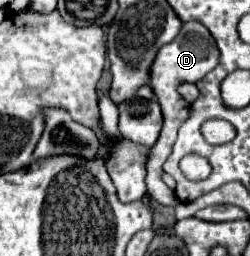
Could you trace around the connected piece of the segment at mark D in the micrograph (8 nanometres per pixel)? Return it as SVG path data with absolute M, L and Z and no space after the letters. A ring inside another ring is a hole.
M185 22L179 36L159 50L159 54L157 54L157 58L155 58L153 66L151 66L151 82L149 82L149 86L157 94L157 102L163 108L162 113L165 116L165 124L162 126L159 140L155 142L153 150L151 150L151 158L147 162L147 196L151 200L159 202L159 204L179 204L173 190L169 190L167 184L161 180L163 162L169 158L173 142L177 138L177 130L185 122L185 118L189 114L189 104L181 98L177 88L183 82L199 82L217 64L219 64L219 48L217 48L215 38L211 36L211 32L199 22Z

